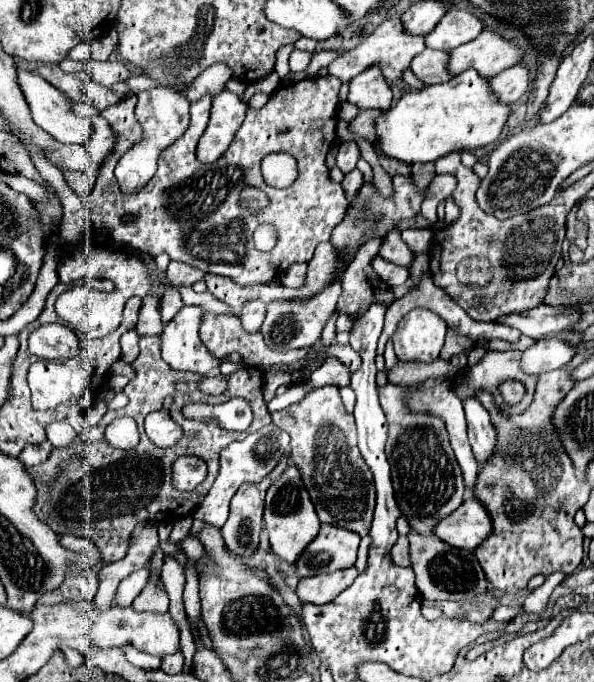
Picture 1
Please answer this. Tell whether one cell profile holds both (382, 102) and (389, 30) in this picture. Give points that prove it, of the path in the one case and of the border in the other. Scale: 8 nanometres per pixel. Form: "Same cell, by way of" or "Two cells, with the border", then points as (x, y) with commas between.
Two cells, with the border (349, 82), (369, 66), (377, 65), (381, 67), (384, 77), (391, 84)

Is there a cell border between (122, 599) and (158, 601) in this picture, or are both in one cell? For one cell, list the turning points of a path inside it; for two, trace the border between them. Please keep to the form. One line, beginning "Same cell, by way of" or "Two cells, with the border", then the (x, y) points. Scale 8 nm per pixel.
Two cells, with the border (131, 607), (132, 603), (136, 600), (136, 597), (140, 595), (140, 593), (145, 589), (145, 586), (149, 583)

